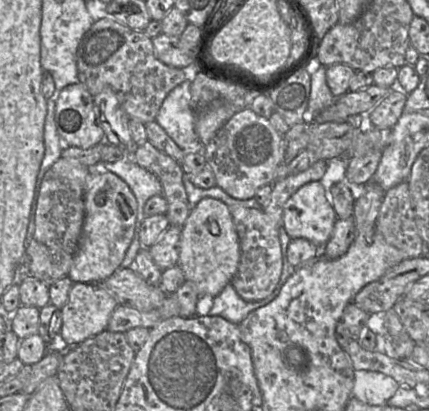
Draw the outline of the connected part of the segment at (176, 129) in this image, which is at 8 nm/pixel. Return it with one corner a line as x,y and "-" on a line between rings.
185,80
169,92
155,121
185,154
204,154
205,145
195,131
197,113
190,107
191,83

